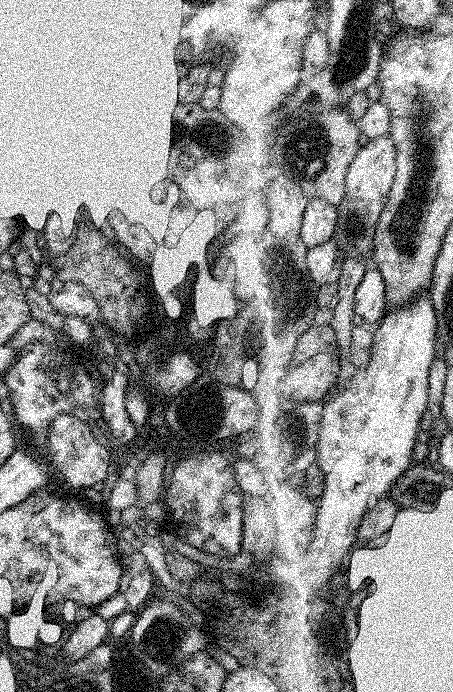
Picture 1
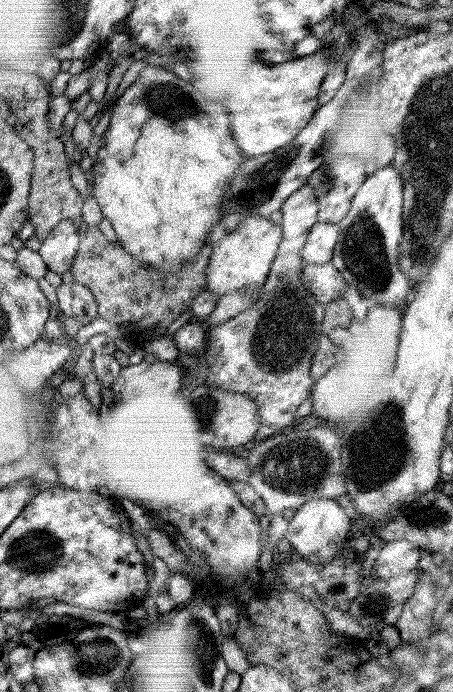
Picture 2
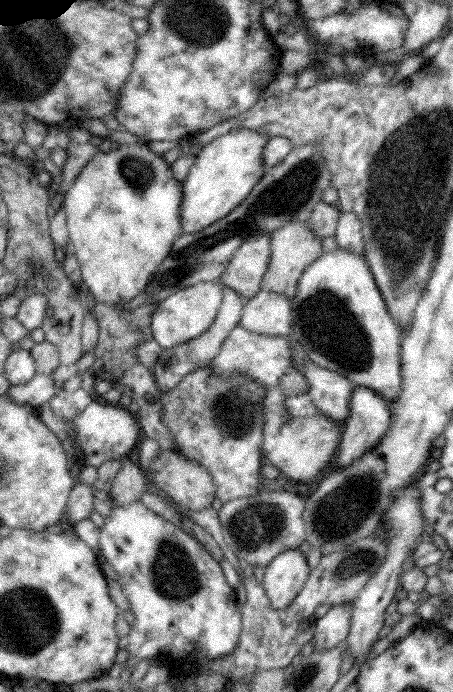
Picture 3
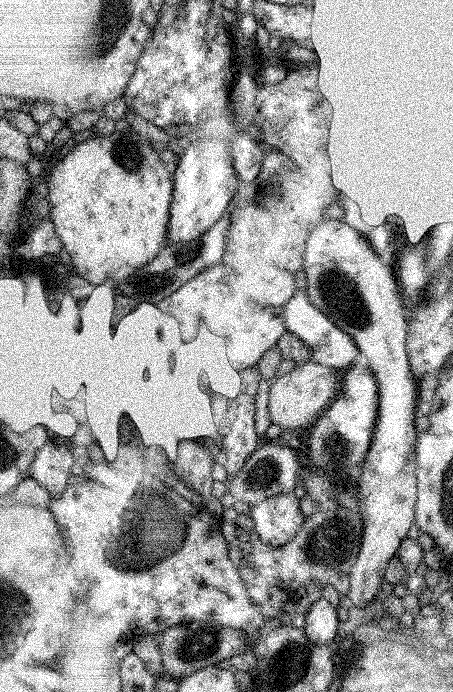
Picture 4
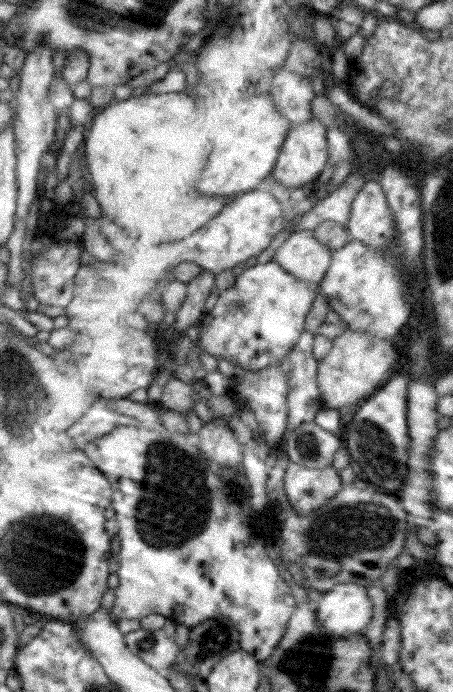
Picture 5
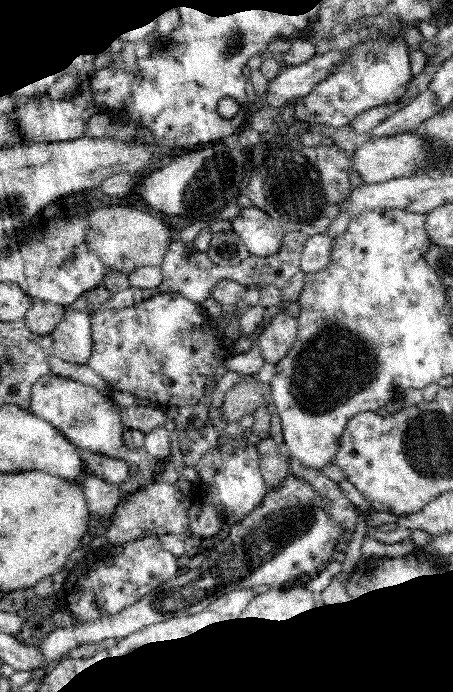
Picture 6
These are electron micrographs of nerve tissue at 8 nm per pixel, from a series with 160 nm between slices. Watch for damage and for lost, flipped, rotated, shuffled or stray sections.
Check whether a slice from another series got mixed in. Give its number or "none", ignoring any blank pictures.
none

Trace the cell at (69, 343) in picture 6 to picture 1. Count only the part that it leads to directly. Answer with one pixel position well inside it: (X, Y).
(319, 221)

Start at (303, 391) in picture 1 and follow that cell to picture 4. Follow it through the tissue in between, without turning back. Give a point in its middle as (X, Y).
(295, 397)

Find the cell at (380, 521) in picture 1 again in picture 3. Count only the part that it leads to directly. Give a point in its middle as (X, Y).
(332, 628)

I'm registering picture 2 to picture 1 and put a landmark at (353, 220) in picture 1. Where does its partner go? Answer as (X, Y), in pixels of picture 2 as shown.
(369, 235)

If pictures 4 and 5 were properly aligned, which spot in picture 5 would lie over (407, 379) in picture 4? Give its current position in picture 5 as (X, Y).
(434, 372)

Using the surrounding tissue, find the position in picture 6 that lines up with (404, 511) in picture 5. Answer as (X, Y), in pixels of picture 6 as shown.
(250, 141)

